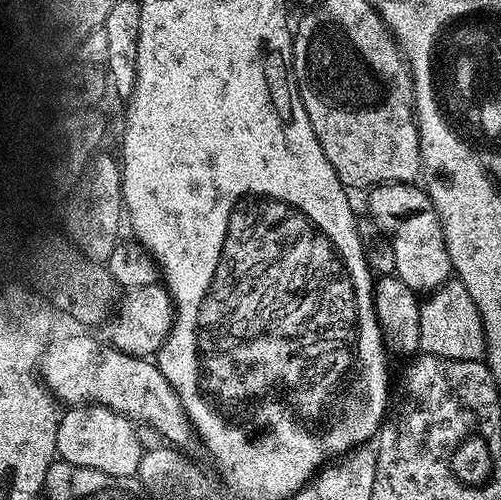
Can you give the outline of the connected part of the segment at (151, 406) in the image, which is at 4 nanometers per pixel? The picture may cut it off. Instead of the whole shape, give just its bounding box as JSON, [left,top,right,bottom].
[42,334,198,451]

